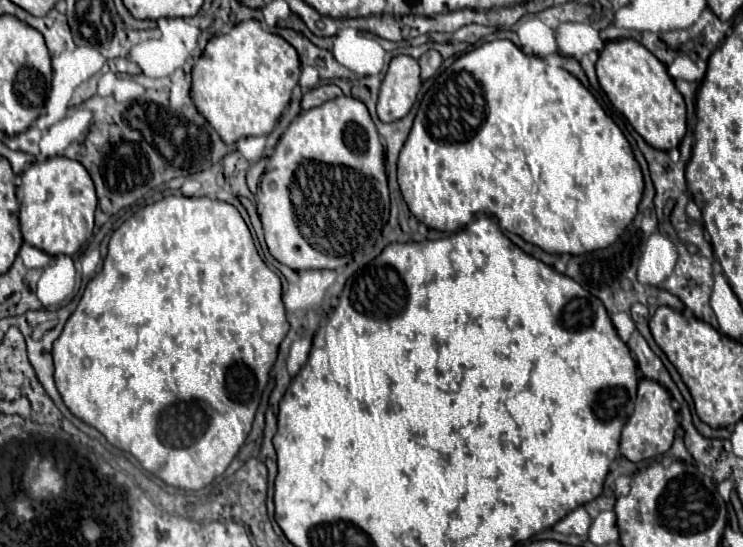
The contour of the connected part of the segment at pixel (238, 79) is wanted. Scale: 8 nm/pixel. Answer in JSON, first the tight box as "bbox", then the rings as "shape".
{"bbox":[190,20,300,144],"shape":[[[242,20],[230,32],[214,34],[208,40],[202,56],[192,66],[190,98],[222,136],[222,142],[234,144],[244,136],[266,136],[272,132],[290,102],[298,76],[300,60],[294,46],[282,36],[266,32],[258,20]]]}

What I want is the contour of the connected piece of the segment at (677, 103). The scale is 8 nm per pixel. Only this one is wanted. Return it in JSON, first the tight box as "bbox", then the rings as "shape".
{"bbox":[596,40,686,150],"shape":[[[636,40],[606,42],[596,62],[596,74],[612,106],[652,146],[662,150],[678,148],[686,134],[686,106],[664,64]]]}

